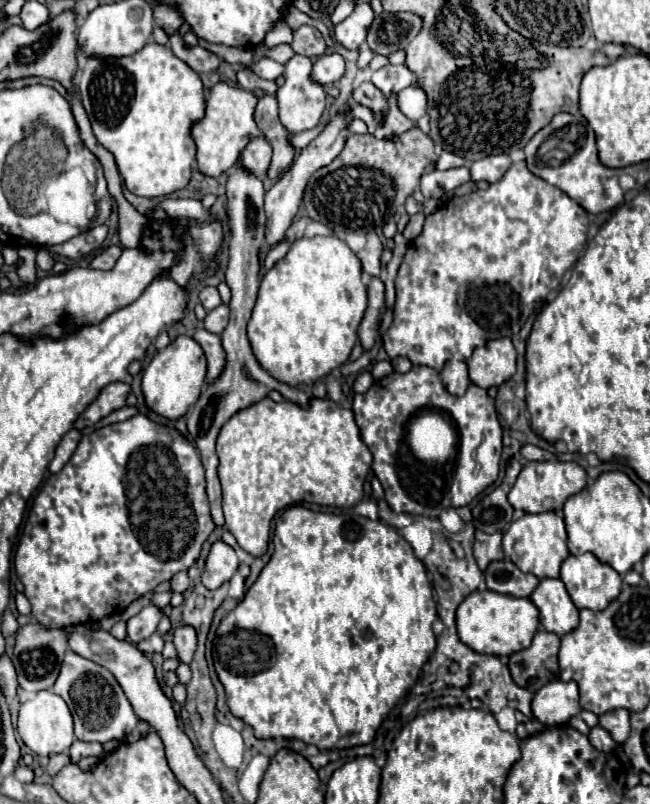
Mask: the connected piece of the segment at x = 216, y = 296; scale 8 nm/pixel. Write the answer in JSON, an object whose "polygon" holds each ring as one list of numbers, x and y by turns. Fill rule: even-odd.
{"polygon":[[204,287,200,291,200,303,210,311,210,309,216,309,218,305,222,305,222,299,220,299,220,293,216,287]]}

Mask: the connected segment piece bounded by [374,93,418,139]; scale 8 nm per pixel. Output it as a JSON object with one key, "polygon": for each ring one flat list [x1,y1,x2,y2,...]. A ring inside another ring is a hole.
{"polygon":[[394,93,388,95,388,103,392,103,392,111,388,113,388,123,384,123,382,129,376,129,374,131,374,137,378,137,378,139,382,139,382,137,386,137,390,133,398,133,398,135,400,133,406,133,406,131,410,131,410,129,414,129,418,125,418,123,410,121,408,117,404,117,400,113,400,109,396,105,396,95]]}

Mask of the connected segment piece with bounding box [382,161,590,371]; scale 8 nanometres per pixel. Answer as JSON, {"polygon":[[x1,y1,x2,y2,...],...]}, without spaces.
{"polygon":[[520,161,520,163,514,163,496,183,492,183,488,189,478,189,474,193,468,193,468,195,462,195,462,197,456,197,452,201,448,201,446,205,442,205,440,209,436,209,434,213,426,215,426,221,424,221,424,229,422,233,410,243,404,259,402,259,402,265,398,269,398,275,396,275,396,307,394,307,394,321,392,325,388,327,388,331,384,333,384,349,388,353,390,359,394,357,408,357,414,365,426,365,426,367,432,367,436,371,440,371,444,367,444,363,448,359,460,359,460,361,466,361,472,351,480,345,486,343,484,339,484,329,480,327,482,323,480,321,494,321,496,325,496,339,500,337,512,337,520,331,520,293,522,291,528,291,528,301,534,301,534,303,540,303,544,301,552,291,558,289,558,285,562,283,566,271,578,261,580,253,584,251,584,245,586,245,586,231,588,231,588,211,582,209,576,201,572,201,566,193,562,193,558,187,546,183,544,179,536,177,532,171,528,171,526,167,526,161]]}

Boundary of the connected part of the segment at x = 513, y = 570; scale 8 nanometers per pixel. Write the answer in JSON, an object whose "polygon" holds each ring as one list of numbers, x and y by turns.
{"polygon":[[510,559,490,563,484,571,486,585,492,591,514,595,514,597,530,597,538,587,540,579,532,573,522,573]]}

